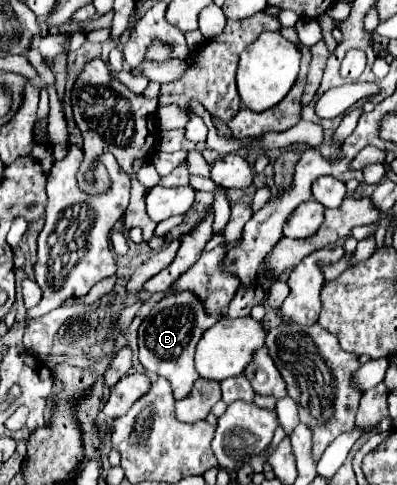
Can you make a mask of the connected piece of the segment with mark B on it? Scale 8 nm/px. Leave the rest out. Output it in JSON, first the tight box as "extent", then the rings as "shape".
{"extent":[139,292,219,400],"shape":[[[179,292],[175,296],[161,298],[149,316],[139,326],[139,362],[145,370],[165,376],[173,388],[175,400],[185,398],[189,394],[193,382],[199,378],[193,362],[193,354],[201,334],[213,326],[219,318],[205,314],[201,302],[191,292]]]}

